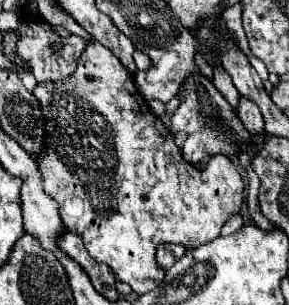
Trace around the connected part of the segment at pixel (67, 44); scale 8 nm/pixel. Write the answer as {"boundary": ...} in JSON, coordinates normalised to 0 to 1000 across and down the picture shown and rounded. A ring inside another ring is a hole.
{"boundary":[[[80,72],[80,85],[59,92],[66,105],[66,144],[59,144],[59,177],[93,197],[114,223],[114,249],[128,269],[156,275],[170,262],[225,262],[225,249],[253,249],[253,223],[266,223],[266,197],[280,170],[294,164],[294,131],[273,118],[239,118],[239,125],[204,125],[183,92],[163,72]],[[211,138],[218,164],[211,177],[190,177],[170,144]]]}

